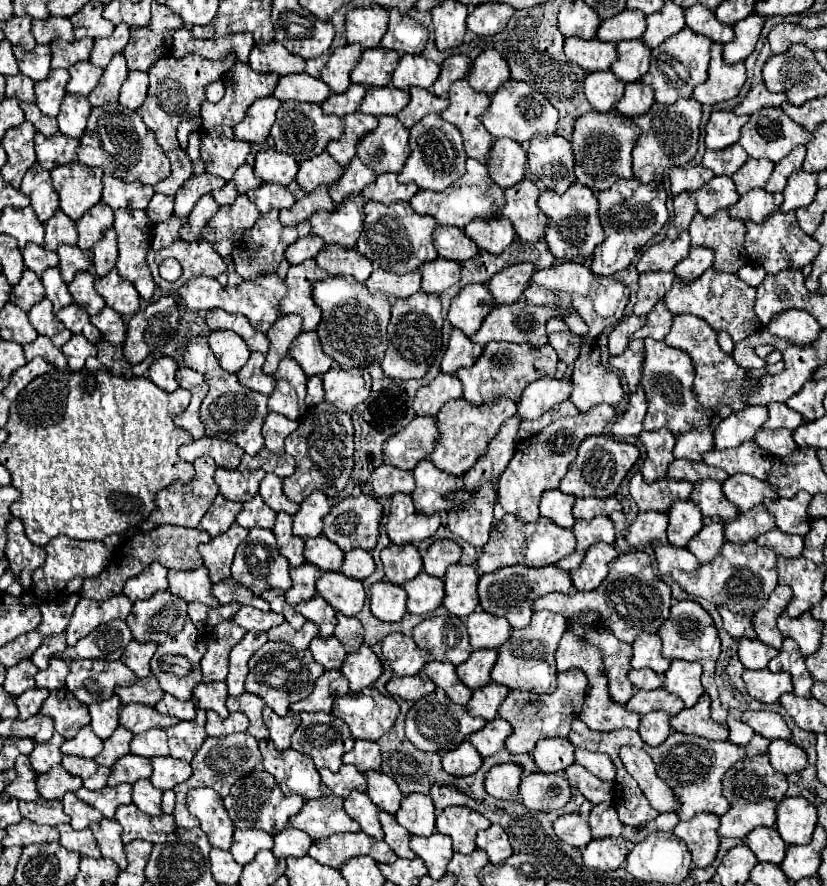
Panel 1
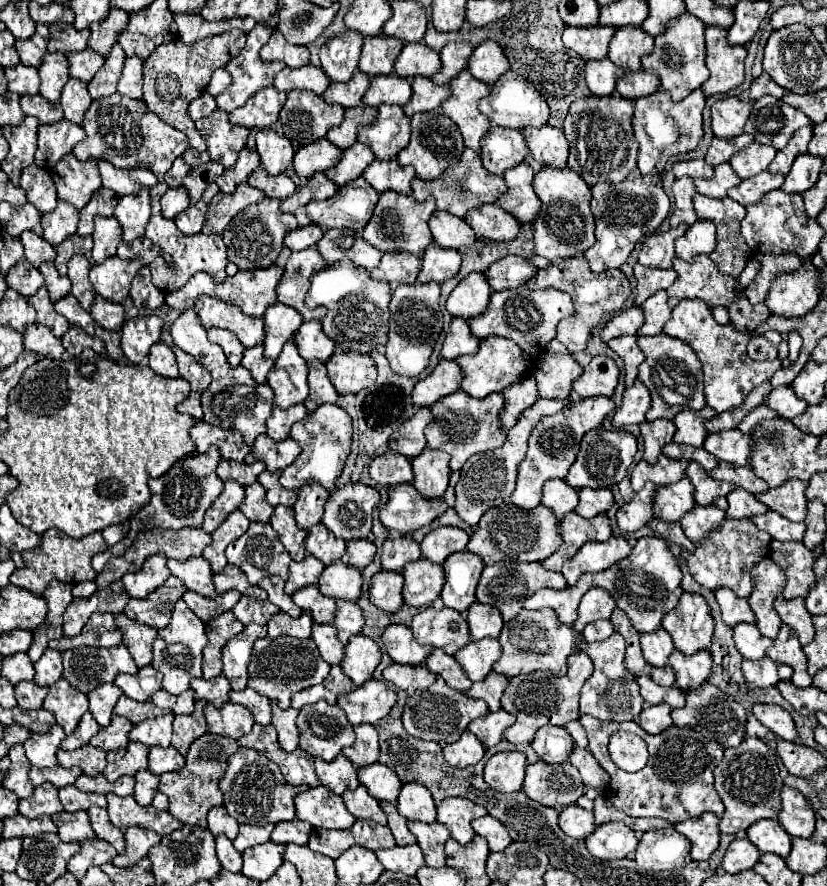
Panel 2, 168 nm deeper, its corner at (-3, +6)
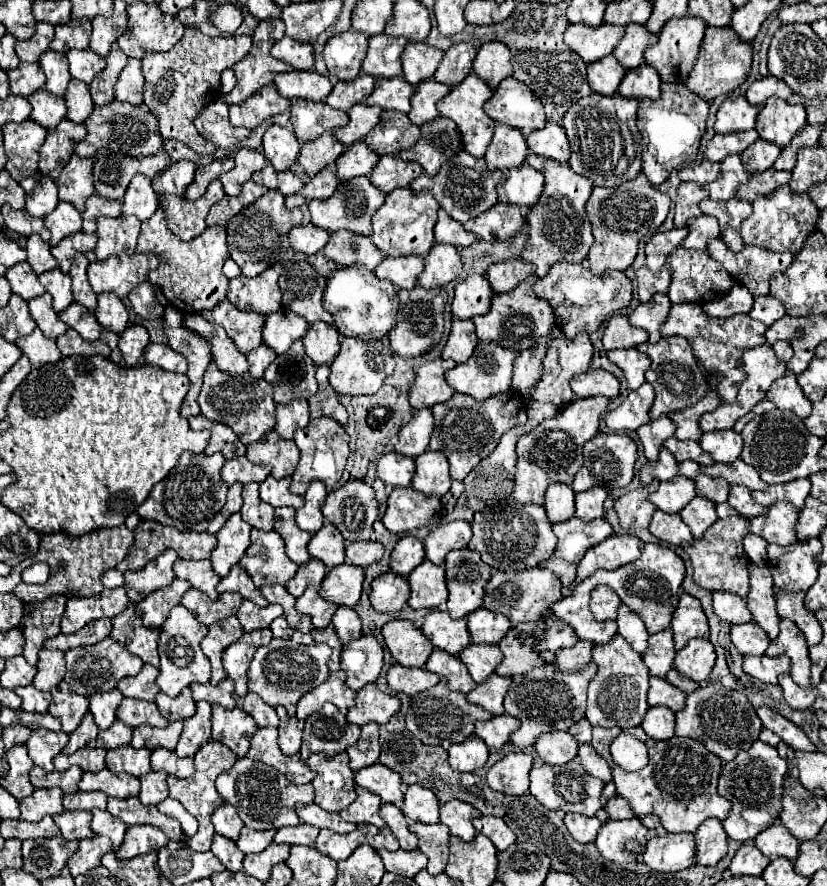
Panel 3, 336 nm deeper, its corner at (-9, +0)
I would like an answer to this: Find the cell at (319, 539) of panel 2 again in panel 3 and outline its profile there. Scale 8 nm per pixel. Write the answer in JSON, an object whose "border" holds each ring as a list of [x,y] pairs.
{"border":[[[331,523],[323,525],[309,541],[309,555],[321,559],[329,569],[345,563],[345,545],[339,529]]]}

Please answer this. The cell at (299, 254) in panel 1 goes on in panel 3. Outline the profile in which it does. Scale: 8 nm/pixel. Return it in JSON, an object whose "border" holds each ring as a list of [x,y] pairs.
{"border":[[[299,225],[299,227],[293,227],[291,233],[289,233],[289,243],[295,251],[303,251],[303,253],[319,253],[325,243],[329,241],[329,233],[323,231],[321,227],[315,227],[315,225]]]}

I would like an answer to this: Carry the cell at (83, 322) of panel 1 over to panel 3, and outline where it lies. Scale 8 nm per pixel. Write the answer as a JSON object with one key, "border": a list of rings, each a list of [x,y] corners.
{"border":[[[71,303],[65,311],[59,313],[59,319],[87,341],[97,341],[101,335],[101,325],[97,323],[97,317],[79,303]]]}

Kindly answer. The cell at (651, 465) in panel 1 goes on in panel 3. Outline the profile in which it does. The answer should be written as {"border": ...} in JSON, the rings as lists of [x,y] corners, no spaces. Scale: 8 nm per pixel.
{"border":[[[661,415],[659,419],[649,421],[649,423],[645,423],[645,425],[641,425],[641,427],[637,429],[637,437],[639,437],[641,443],[643,443],[645,457],[647,457],[649,461],[657,459],[659,447],[663,445],[665,439],[673,437],[673,431],[675,431],[673,421],[671,421],[667,415]]]}

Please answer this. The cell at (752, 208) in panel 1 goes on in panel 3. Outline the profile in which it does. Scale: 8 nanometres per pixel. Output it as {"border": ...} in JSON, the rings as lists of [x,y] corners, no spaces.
{"border":[[[767,169],[761,173],[753,173],[749,177],[749,183],[741,185],[737,189],[737,197],[745,199],[745,201],[753,201],[755,195],[769,195],[771,191],[775,191],[779,185],[789,183],[791,179],[791,171],[777,171],[777,169]]]}

